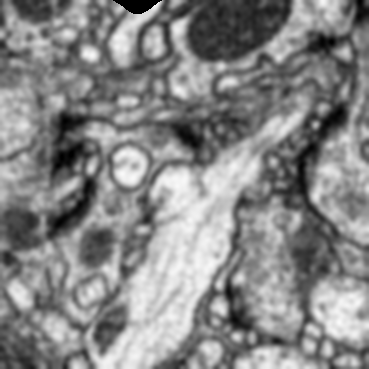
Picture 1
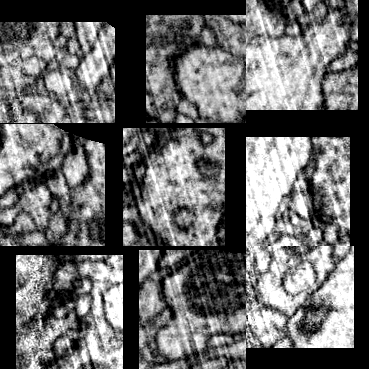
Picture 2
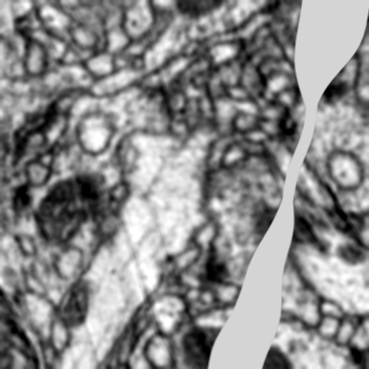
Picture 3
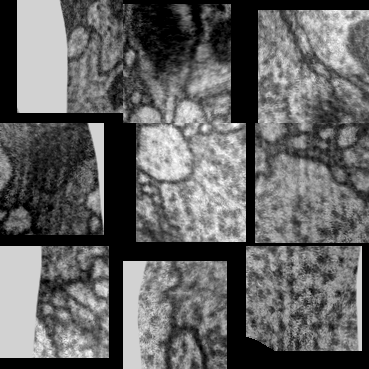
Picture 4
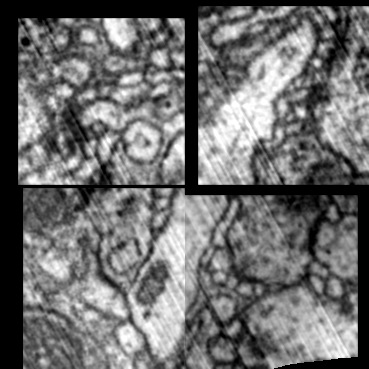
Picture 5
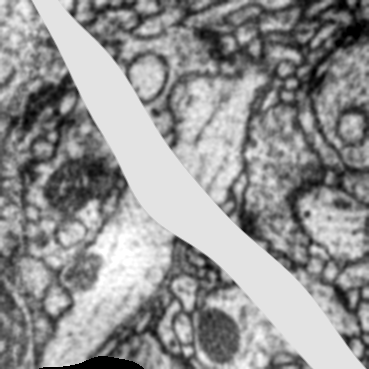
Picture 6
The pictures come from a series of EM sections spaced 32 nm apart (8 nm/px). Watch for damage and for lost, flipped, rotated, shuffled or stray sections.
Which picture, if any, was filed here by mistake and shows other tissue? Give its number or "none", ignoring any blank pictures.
4

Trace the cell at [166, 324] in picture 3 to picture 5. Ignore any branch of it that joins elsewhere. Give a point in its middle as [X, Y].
[224, 308]

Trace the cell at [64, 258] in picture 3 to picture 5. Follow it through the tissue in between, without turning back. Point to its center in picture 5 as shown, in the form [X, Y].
[123, 259]

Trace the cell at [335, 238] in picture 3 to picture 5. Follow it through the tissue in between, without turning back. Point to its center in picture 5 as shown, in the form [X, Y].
[352, 249]

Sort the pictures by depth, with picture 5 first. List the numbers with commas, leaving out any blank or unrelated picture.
5, 1, 2, 6, 3

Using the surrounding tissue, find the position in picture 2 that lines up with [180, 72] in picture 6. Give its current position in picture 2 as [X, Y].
[249, 36]

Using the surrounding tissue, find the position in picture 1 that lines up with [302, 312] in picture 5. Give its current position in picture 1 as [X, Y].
[291, 367]

